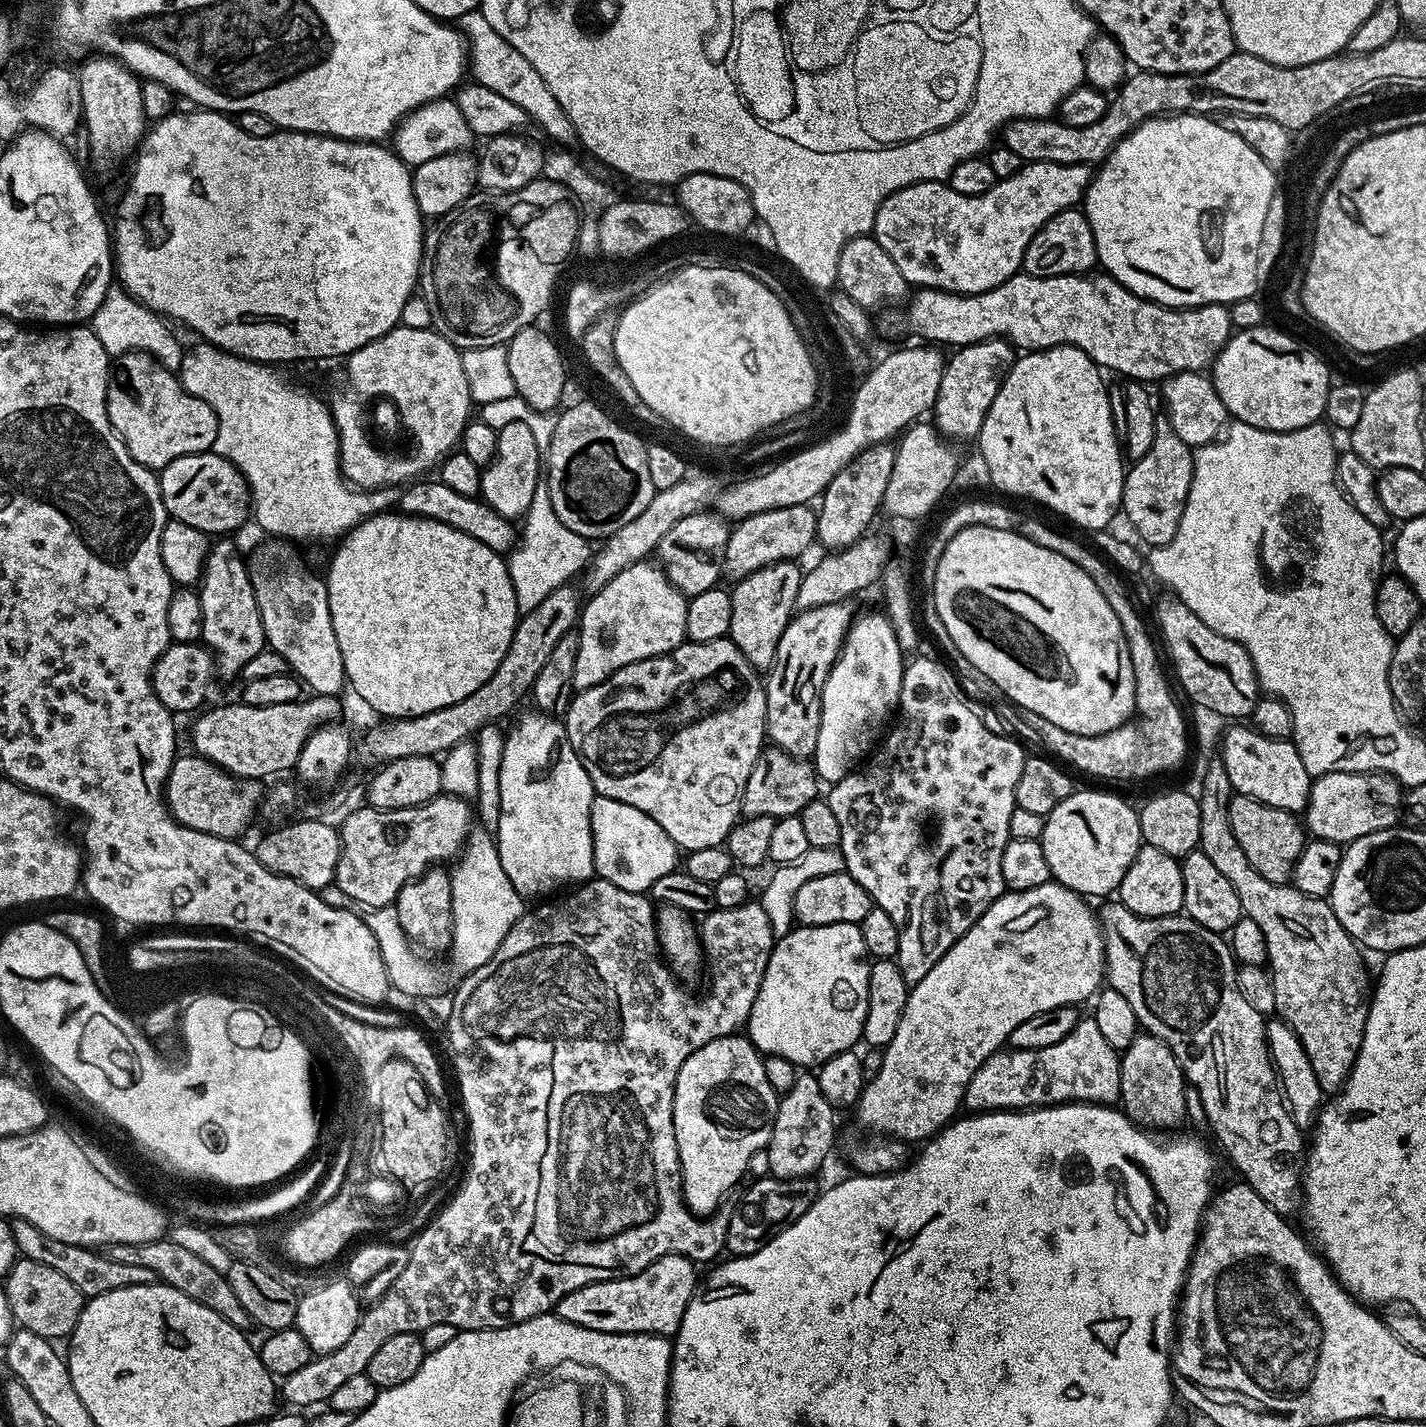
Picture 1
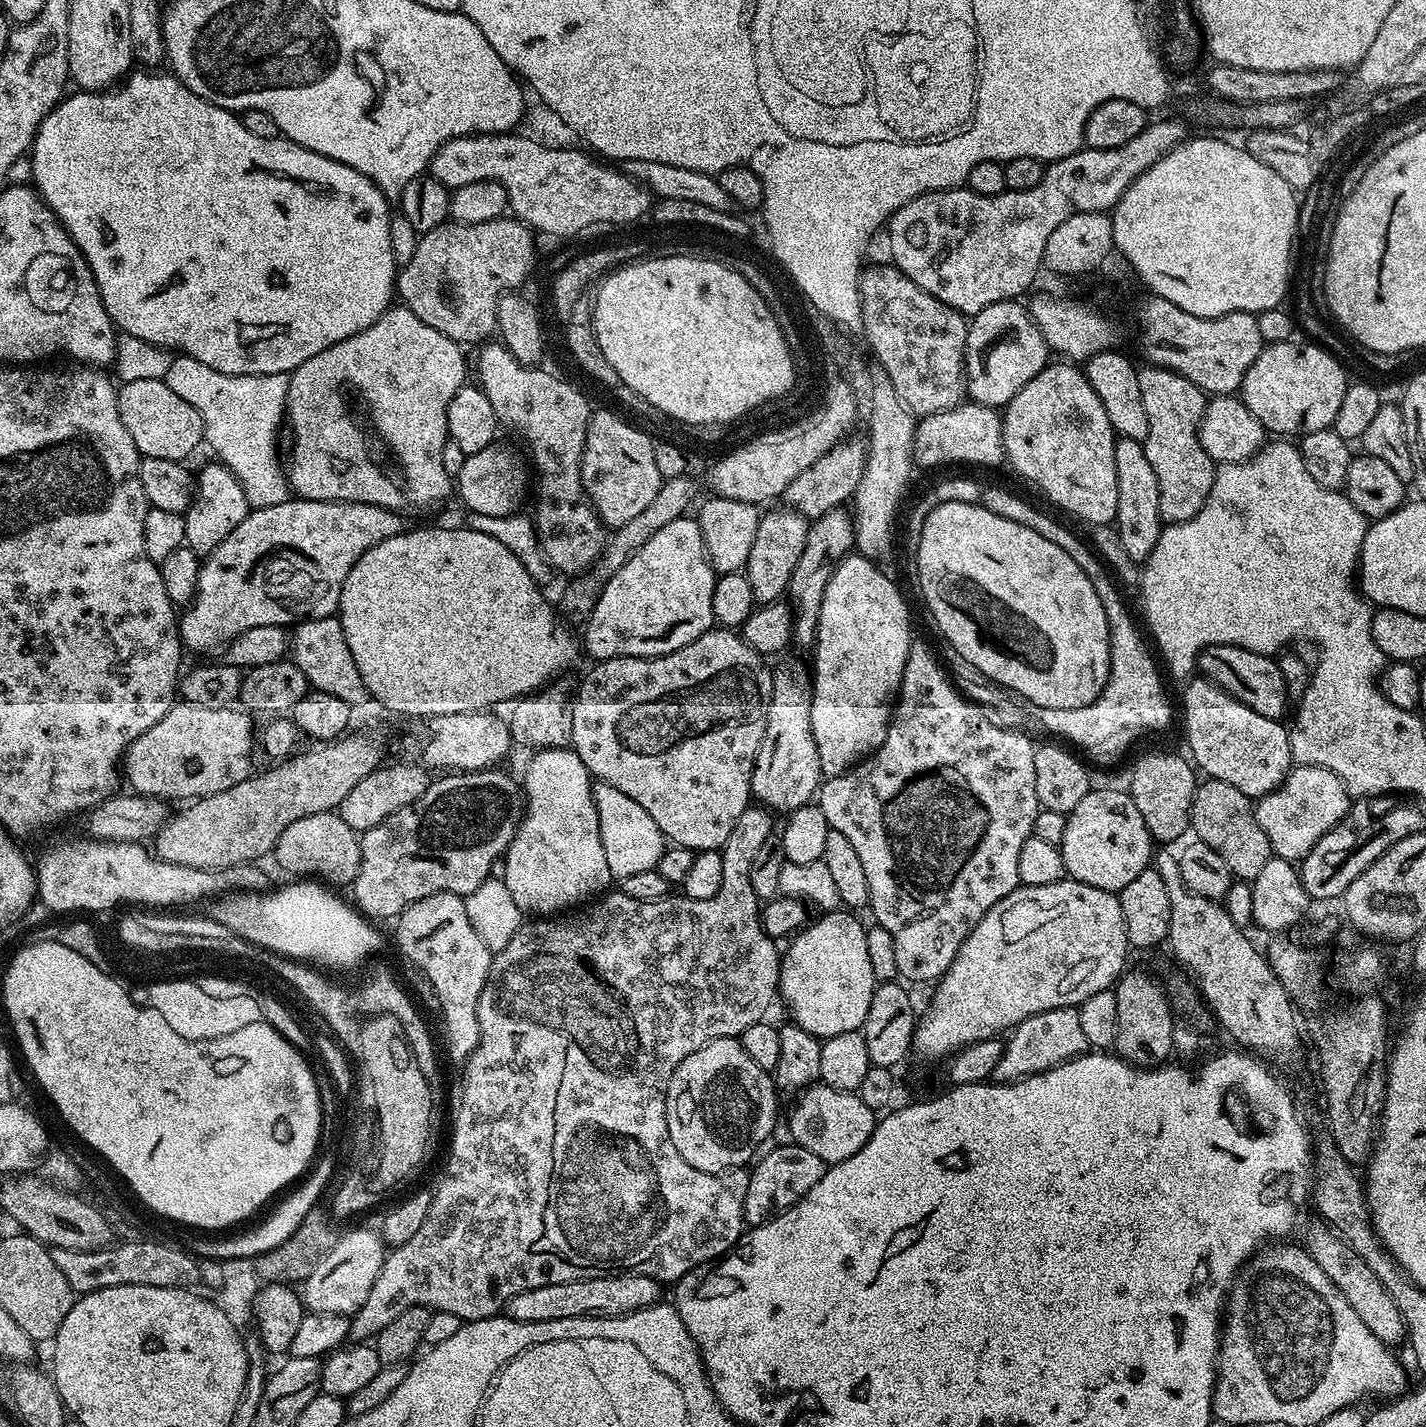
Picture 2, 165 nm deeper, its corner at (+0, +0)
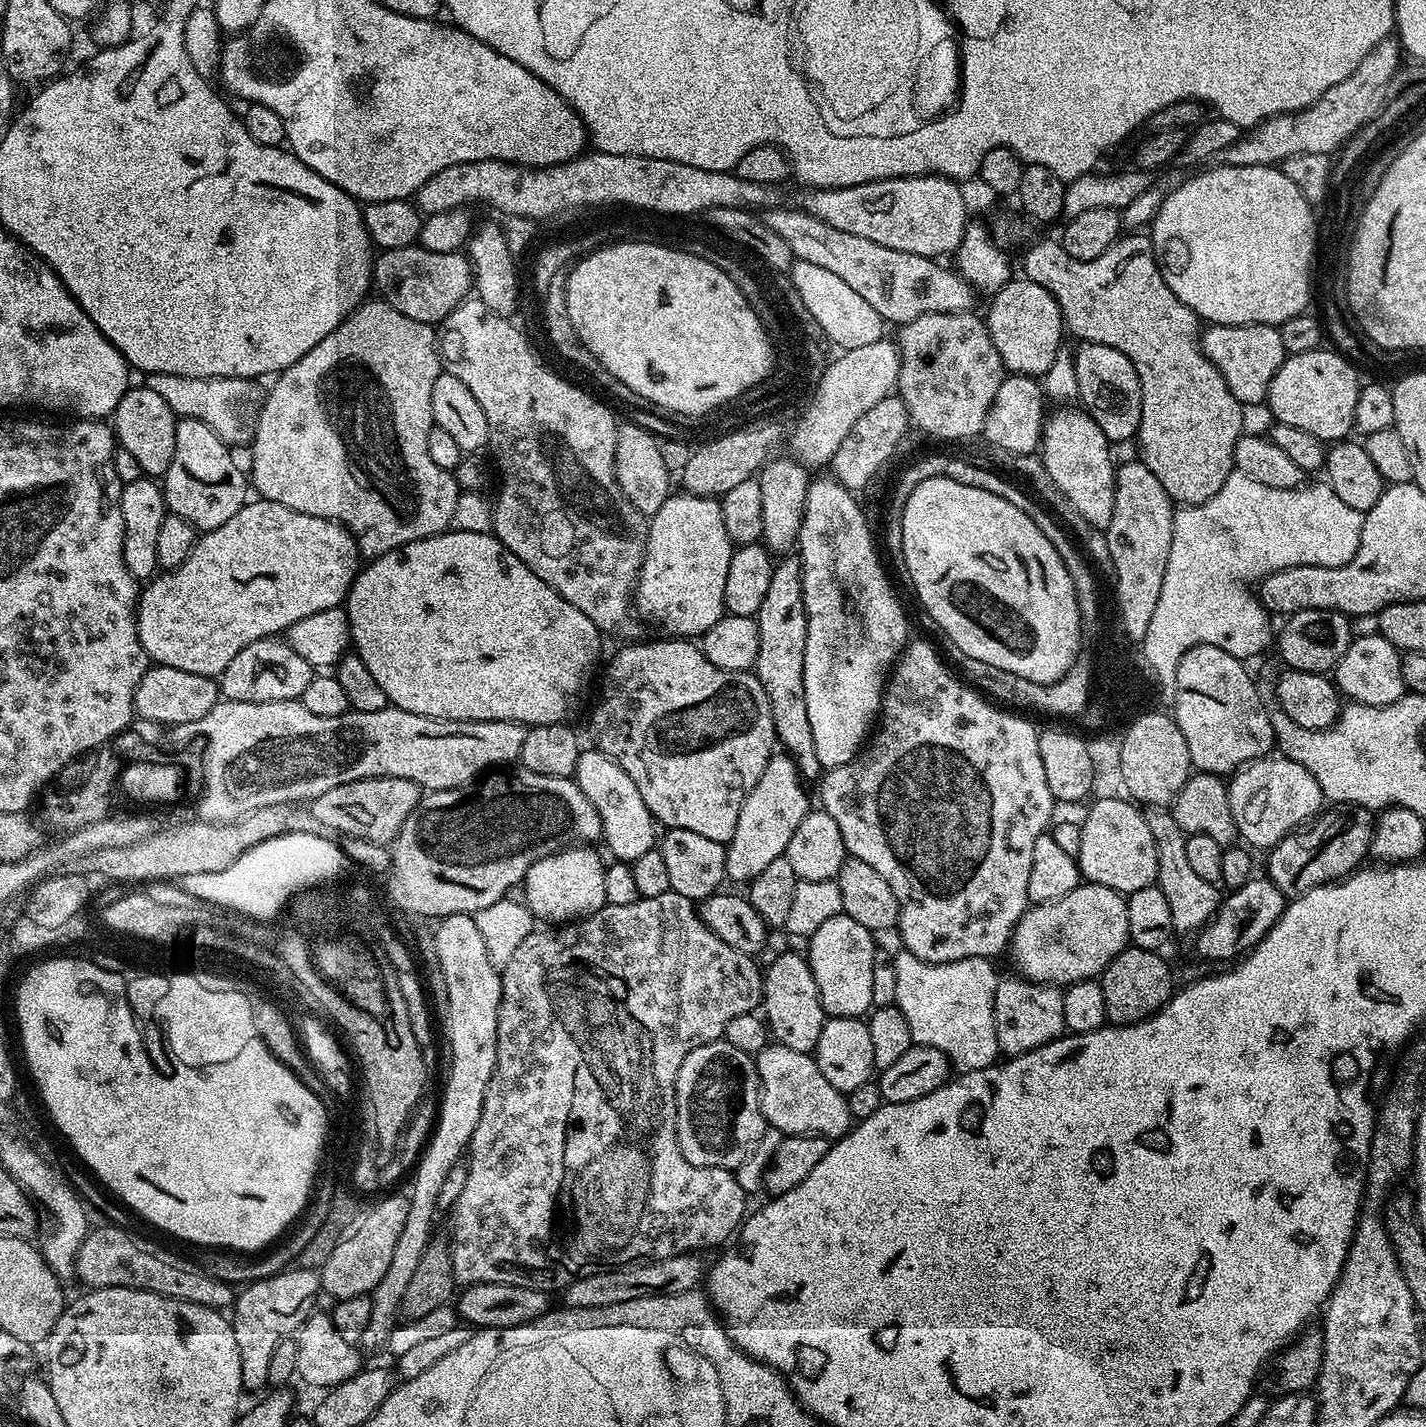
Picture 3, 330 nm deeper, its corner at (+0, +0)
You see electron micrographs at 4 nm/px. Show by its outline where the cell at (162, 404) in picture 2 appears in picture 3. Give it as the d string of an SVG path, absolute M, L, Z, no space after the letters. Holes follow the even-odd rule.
M147 386L129 388L122 402L118 402L116 411L110 417L111 427L119 447L130 450L138 462L141 473L148 478L163 477L170 466L170 458L174 458L174 434L178 417L160 395L154 394Z

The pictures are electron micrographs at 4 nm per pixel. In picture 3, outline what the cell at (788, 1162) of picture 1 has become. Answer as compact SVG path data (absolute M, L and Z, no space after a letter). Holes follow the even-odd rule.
M784 952L772 960L764 973L764 999L762 1015L767 1023L771 1039L782 1046L790 1046L790 1050L815 1053L818 1046L818 1034L822 1034L822 1026L826 1013L822 1006L822 998L818 994L818 982L814 982L814 974L808 965L807 955L796 952Z

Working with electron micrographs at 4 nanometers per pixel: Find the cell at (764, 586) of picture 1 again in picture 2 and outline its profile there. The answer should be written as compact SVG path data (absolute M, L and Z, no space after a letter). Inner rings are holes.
M795 510L784 511L788 512L765 511L761 515L758 534L754 534L754 547L751 548L750 558L742 569L748 577L757 605L769 604L787 593L790 574L794 574L794 566L798 566L798 558L802 558L802 549L806 547L809 517Z

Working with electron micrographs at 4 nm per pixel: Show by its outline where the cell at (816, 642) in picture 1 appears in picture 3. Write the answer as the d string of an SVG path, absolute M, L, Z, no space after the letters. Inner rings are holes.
M773 754L766 770L762 770L762 778L754 785L754 790L746 794L746 802L742 802L742 810L738 810L738 826L734 826L734 834L726 848L726 876L731 880L751 882L774 862L774 858L783 856L786 846L790 846L790 838L794 830L798 830L798 822L806 818L810 811L808 792L805 781L796 769L796 763L787 754Z

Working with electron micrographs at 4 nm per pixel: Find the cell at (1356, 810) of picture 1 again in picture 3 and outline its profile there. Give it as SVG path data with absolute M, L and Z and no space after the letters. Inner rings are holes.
M1269 754L1261 760L1251 760L1231 773L1229 780L1232 781L1228 784L1228 812L1245 840L1241 841L1253 849L1270 850L1282 838L1309 823L1325 803L1314 774L1283 754Z

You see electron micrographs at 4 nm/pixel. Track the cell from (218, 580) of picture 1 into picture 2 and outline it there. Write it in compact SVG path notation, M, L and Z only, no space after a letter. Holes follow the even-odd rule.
M211 462L194 476L194 495L188 511L183 513L186 534L184 542L187 548L194 550L197 556L208 556L232 531L238 527L238 522L246 518L250 505L238 478L234 478L232 471L219 462Z

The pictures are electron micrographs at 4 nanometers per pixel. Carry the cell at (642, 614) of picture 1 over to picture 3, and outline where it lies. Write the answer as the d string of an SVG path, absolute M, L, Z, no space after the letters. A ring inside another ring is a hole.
M681 491L680 496L670 494L662 507L648 521L648 541L644 561L640 567L640 579L636 582L634 608L648 620L653 620L668 638L699 638L714 622L726 615L726 573L730 570L730 558L734 545L726 534L726 522L722 522L720 500L711 496L691 496Z

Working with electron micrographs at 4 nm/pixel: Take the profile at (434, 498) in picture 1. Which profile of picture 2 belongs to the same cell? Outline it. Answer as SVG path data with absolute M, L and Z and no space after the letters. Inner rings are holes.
M289 498L265 508L252 508L248 516L242 518L242 522L238 522L238 527L228 535L226 542L222 542L208 556L203 557L198 574L196 597L193 598L190 606L183 609L178 620L181 645L187 651L189 648L192 652L212 652L215 648L217 650L223 649L238 634L242 634L246 630L254 630L254 626L274 626L275 624L295 626L302 620L317 620L327 616L336 616L340 606L342 585L346 582L346 574L350 574L350 570L354 570L354 562L358 562L358 558L362 558L362 554L366 554L366 550L378 546L378 542L382 542L386 538L394 538L400 532L405 531L404 520L405 517L401 513L391 512L382 506L370 506L362 502L346 502L345 500Z

